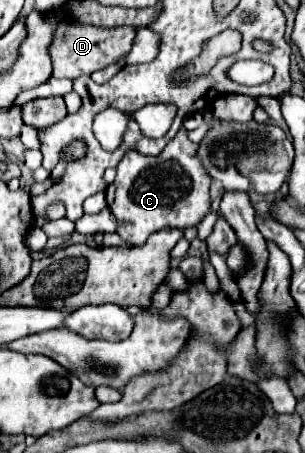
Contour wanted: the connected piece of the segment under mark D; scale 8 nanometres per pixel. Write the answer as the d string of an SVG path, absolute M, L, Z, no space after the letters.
M59 20L49 48L51 62L53 62L53 76L75 80L79 76L91 76L95 70L101 70L109 64L123 60L123 56L127 56L127 52L131 50L131 40L135 38L135 32L137 30L131 26L97 28L97 26Z

